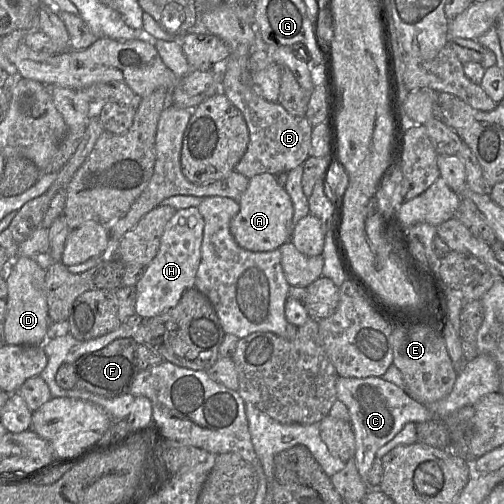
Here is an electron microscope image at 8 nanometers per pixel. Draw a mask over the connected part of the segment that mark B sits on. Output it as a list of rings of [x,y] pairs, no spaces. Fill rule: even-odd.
[[[238,45],[221,66],[221,92],[242,113],[249,131],[247,150],[235,170],[250,179],[256,175],[289,172],[309,157],[313,127],[306,117],[289,114],[278,102],[269,102],[255,94],[251,87],[249,55],[251,47]]]

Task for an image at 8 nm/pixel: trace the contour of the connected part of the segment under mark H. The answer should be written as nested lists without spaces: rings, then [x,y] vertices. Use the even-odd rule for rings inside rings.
[[[197,207],[176,210],[165,226],[157,255],[145,268],[136,284],[135,312],[144,320],[158,316],[180,301],[183,293],[195,286],[201,260],[204,219]]]

